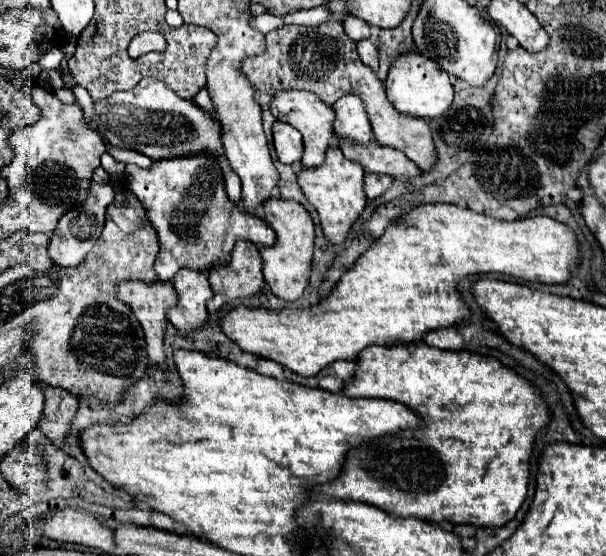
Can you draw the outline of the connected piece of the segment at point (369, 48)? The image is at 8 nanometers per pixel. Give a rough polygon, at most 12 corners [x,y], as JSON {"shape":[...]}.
{"shape":[[370,38],[358,42],[366,66],[378,72],[378,48]]}

